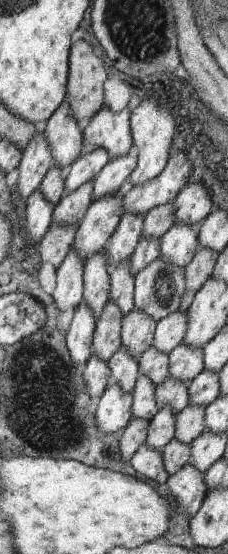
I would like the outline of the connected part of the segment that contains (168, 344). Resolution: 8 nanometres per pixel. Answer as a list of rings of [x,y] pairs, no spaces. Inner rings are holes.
[[[179,310],[158,320],[154,329],[153,346],[158,352],[170,354],[180,342],[183,342],[188,330],[188,312]]]

